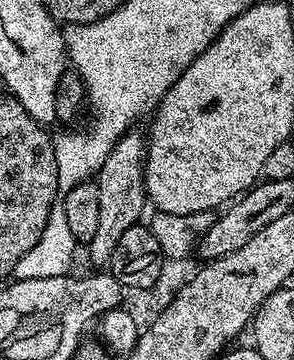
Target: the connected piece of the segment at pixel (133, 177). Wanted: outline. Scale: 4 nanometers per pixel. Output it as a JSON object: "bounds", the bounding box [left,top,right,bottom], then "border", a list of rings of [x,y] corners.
{"bounds":[89,131,148,267],"border":[[[128,131],[109,151],[105,163],[97,174],[97,192],[99,193],[99,225],[93,239],[89,242],[91,263],[95,267],[107,267],[111,256],[120,241],[121,235],[129,227],[140,224],[143,205],[148,204],[147,188],[143,182],[143,159],[147,155],[145,137],[136,131]]]}

